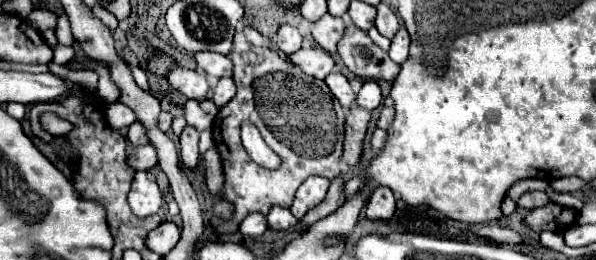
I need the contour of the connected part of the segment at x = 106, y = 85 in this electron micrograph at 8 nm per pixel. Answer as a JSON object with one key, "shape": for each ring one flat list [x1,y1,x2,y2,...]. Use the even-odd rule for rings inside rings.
{"shape":[[70,61,66,67,70,67,72,71,80,71,80,69,92,69,98,73,98,93,106,103,116,103,120,99,120,89,118,85,110,79,110,67,108,63,100,63,100,61,90,61,90,63,78,63,78,61]]}

